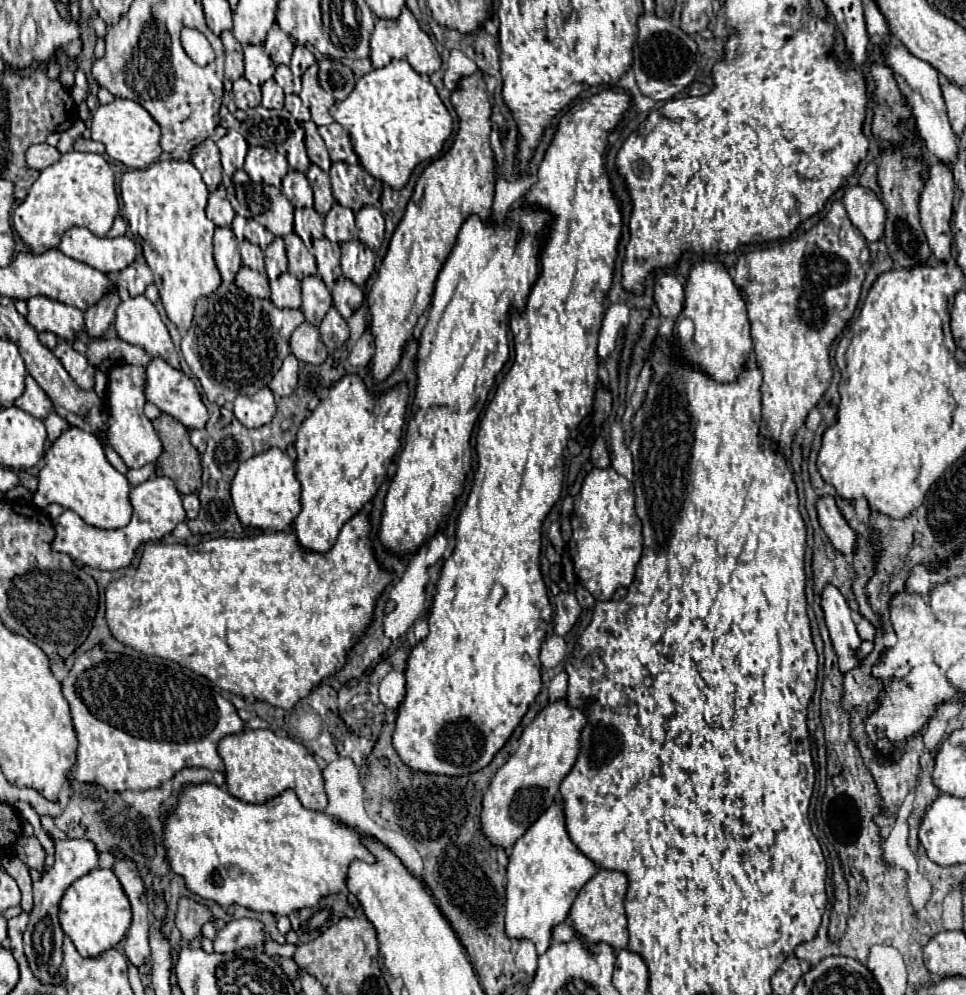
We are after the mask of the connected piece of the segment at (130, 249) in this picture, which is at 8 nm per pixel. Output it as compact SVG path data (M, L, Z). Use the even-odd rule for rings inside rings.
M69 228L57 246L63 254L103 274L117 274L127 268L135 256L139 254L139 246L135 238L99 238L91 234L87 228Z

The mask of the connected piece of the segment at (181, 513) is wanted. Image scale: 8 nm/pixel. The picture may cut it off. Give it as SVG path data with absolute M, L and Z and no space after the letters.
M151 476L143 484L131 488L131 504L133 504L131 522L125 528L115 530L89 526L73 510L65 510L57 520L53 520L53 526L57 532L53 548L57 552L67 552L73 560L83 562L85 566L91 566L97 570L119 570L133 562L137 548L143 542L161 540L179 522L183 522L187 518L183 504L181 504L181 494L177 492L173 480L167 476Z

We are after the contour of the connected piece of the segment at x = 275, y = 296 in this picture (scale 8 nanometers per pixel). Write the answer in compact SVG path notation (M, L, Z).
M283 274L271 282L271 302L277 308L301 308L301 284L295 276Z

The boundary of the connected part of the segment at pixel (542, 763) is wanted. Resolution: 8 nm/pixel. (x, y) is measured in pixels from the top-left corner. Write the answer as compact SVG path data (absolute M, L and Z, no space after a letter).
M565 698L549 702L535 720L523 730L519 738L517 752L497 770L483 796L481 822L485 836L495 846L509 850L517 838L527 832L527 828L551 806L559 794L559 784L563 776L573 768L579 754L581 730L587 724L587 714L583 710L571 708Z

